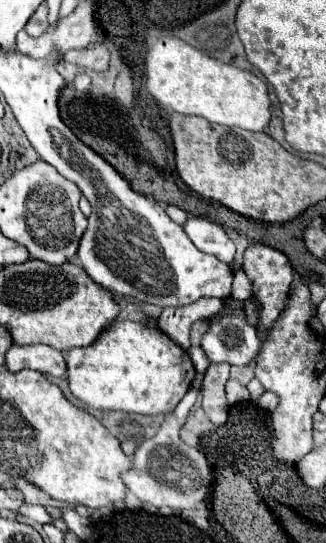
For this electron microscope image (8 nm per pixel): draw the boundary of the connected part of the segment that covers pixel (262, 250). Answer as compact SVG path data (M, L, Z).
M252 243L246 249L242 267L248 273L248 277L252 279L254 291L256 291L256 301L262 307L258 329L268 329L272 325L272 321L276 321L280 311L286 307L286 299L288 299L288 293L290 293L290 283L292 283L292 277L294 277L294 269L292 269L288 257L282 251L278 251L274 247L268 247L268 245L262 245L262 243Z

